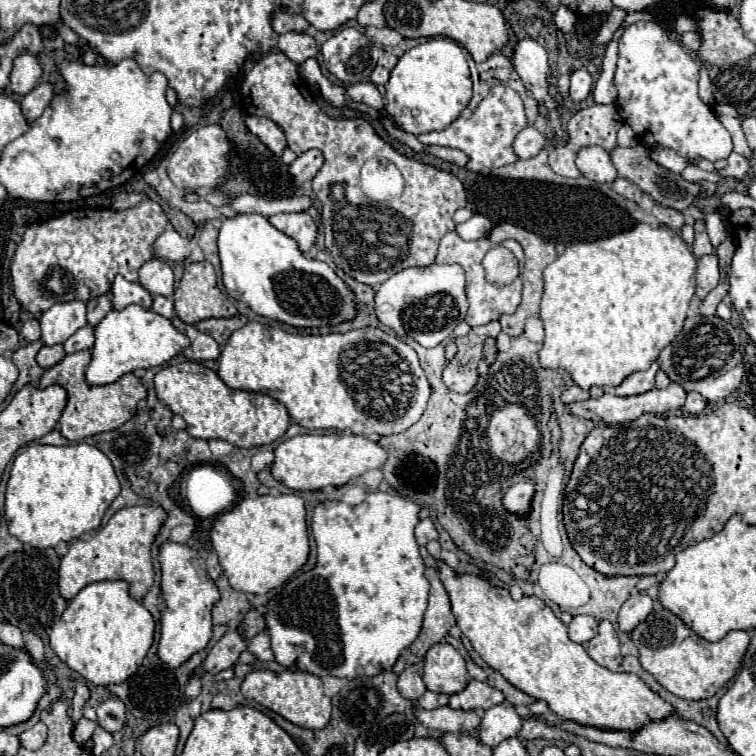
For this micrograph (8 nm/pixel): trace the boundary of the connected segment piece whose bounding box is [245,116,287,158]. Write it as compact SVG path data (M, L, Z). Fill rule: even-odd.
M247 116L245 124L249 132L253 132L275 156L281 158L283 150L287 148L287 138L285 132L269 118L259 118L259 116Z

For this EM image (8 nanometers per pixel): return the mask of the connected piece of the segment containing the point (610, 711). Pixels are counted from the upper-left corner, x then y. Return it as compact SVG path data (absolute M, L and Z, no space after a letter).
M436 540L427 544L427 550L439 562L441 582L451 598L453 616L457 618L457 626L471 640L473 650L501 676L511 682L521 692L547 702L549 710L561 720L577 720L577 724L589 724L593 728L641 728L641 724L649 724L649 720L665 720L665 716L673 716L673 706L657 696L639 676L627 672L611 672L609 668L599 666L587 654L581 644L575 644L567 636L567 626L545 606L543 600L535 596L523 596L521 602L515 602L511 594L503 588L491 586L487 580L479 576L459 576L447 564L440 560L441 546Z

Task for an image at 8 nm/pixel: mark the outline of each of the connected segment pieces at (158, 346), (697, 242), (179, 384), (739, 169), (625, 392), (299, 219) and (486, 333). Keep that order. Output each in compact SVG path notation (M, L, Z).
M131 304L123 310L111 310L95 326L95 346L93 360L85 372L87 382L93 386L105 386L117 382L123 374L129 374L137 368L153 368L167 364L171 358L181 354L189 346L189 338L177 332L169 318L145 310L139 304Z
M695 222L695 240L693 240L693 246L691 248L693 248L693 254L697 258L715 252L715 248L709 242L709 236L707 236L707 230L705 230L703 222Z
M199 362L171 364L159 370L155 374L155 392L173 414L183 416L187 432L193 438L219 438L237 448L253 448L279 440L291 424L289 412L281 402L263 393L231 390L215 370L209 370Z
M735 152L727 160L729 160L729 166L725 170L721 170L721 172L723 172L723 176L733 176L737 180L741 180L747 174L749 166L751 166L751 162L745 156L735 154Z
M653 362L649 366L649 370L643 372L633 372L631 376L627 376L617 388L615 394L617 396L635 396L635 394L643 394L647 390L651 390L655 386L655 374L659 370L659 364Z
M275 214L269 218L269 222L277 230L291 236L299 244L299 250L303 254L309 254L311 246L315 244L315 238L317 238L315 220L309 214Z
M491 322L485 326L471 328L471 332L463 338L455 338L455 344L459 350L457 350L455 358L443 370L443 382L449 390L453 390L457 394L467 394L475 388L475 384L479 380L477 366L483 360L485 338L489 338L489 336L497 338L499 332L501 332L501 324Z

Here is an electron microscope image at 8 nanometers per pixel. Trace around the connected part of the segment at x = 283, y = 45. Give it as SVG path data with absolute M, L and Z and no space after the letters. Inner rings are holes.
M307 32L281 34L277 46L281 52L285 52L297 64L303 64L307 58L315 58L319 54L317 42Z

